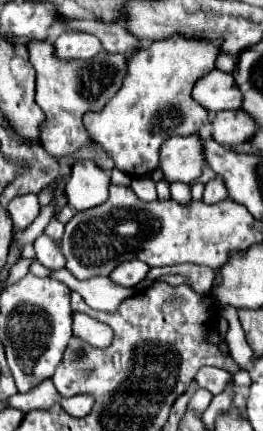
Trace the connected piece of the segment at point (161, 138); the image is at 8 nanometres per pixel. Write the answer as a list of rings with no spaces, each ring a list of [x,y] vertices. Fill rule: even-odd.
[[[173,34],[137,48],[133,56],[127,58],[127,74],[121,90],[103,110],[83,116],[89,136],[105,146],[105,152],[125,174],[133,174],[133,170],[137,176],[155,172],[159,166],[159,148],[167,138],[195,134],[211,120],[209,112],[191,98],[191,90],[201,76],[215,68],[219,52],[219,40],[197,40],[183,34]]]

